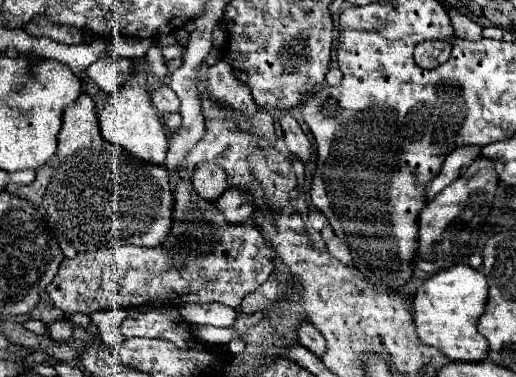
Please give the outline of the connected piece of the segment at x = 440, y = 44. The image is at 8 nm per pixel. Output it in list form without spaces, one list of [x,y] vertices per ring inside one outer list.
[[[427,40],[415,46],[415,62],[421,68],[437,68],[451,54],[449,40]]]

